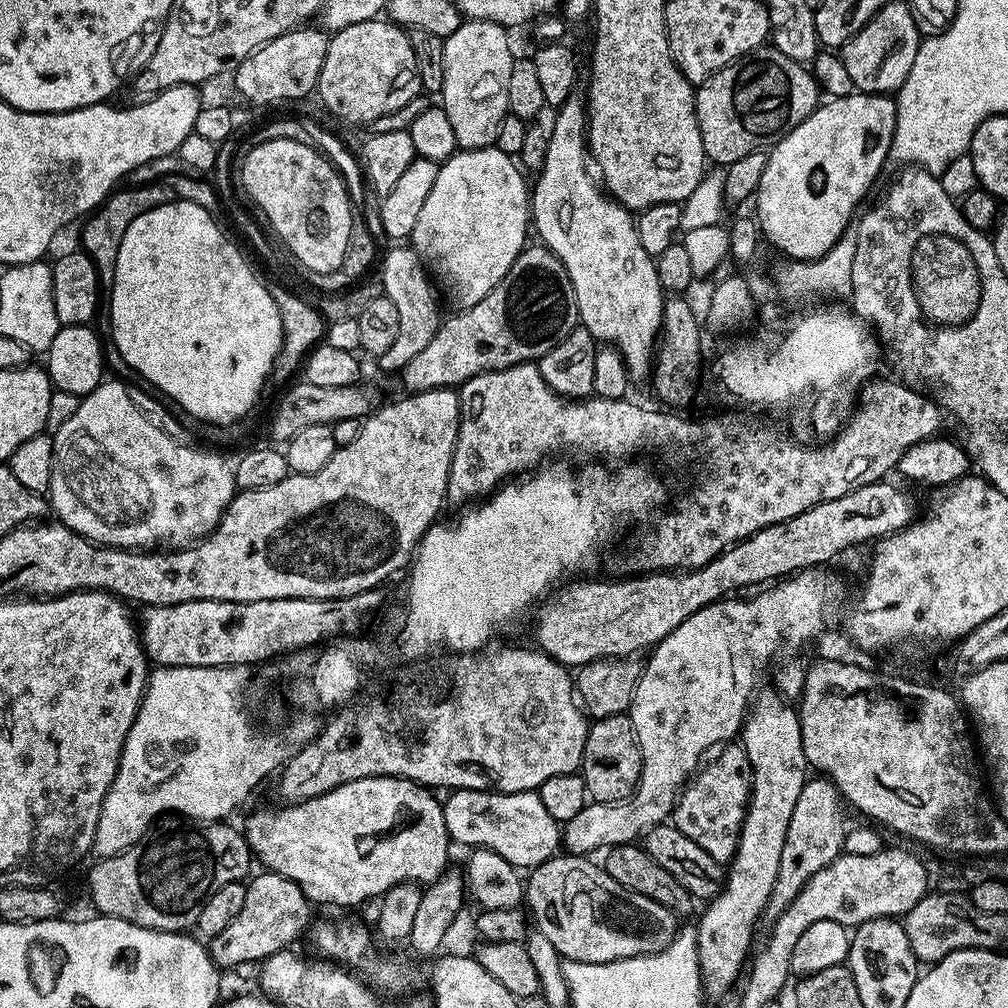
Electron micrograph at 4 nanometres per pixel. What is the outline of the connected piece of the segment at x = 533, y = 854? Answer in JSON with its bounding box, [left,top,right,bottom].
[442,788,562,870]

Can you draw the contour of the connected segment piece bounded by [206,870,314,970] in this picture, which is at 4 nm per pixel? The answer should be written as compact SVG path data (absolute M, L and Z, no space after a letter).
M267 870L258 872L247 881L246 903L242 905L242 911L231 920L226 930L221 930L207 941L206 947L212 961L221 970L240 968L243 964L259 965L270 954L292 948L295 940L303 932L305 935L313 923L312 901L302 894L294 882L290 882L290 878L282 878L282 874Z

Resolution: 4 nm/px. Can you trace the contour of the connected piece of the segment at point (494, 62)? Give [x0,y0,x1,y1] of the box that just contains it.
[438,19,514,149]

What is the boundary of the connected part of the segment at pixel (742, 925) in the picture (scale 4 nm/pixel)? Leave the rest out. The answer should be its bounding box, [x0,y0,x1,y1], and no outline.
[694,692,810,1002]

